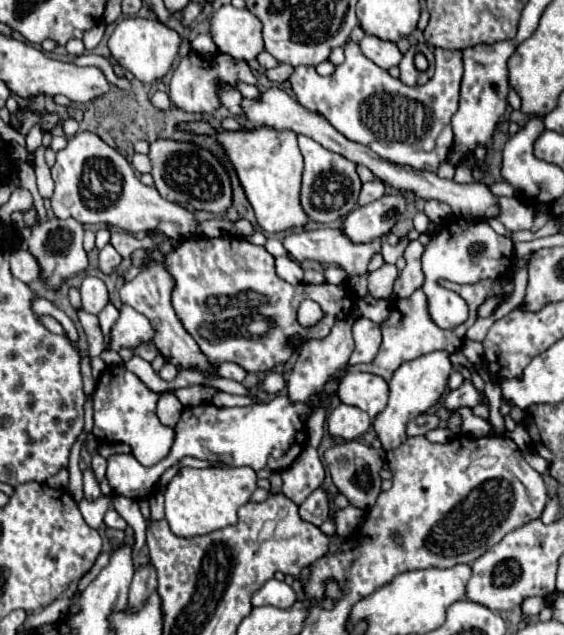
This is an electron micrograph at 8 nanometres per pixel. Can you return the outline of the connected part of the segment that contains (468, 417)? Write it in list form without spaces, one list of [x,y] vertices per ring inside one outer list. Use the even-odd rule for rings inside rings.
[[[461,406],[459,410],[451,410],[451,414],[459,414],[461,416],[461,434],[467,434],[471,438],[489,436],[489,432],[491,432],[489,422],[483,420],[483,418],[477,418],[471,408]]]

